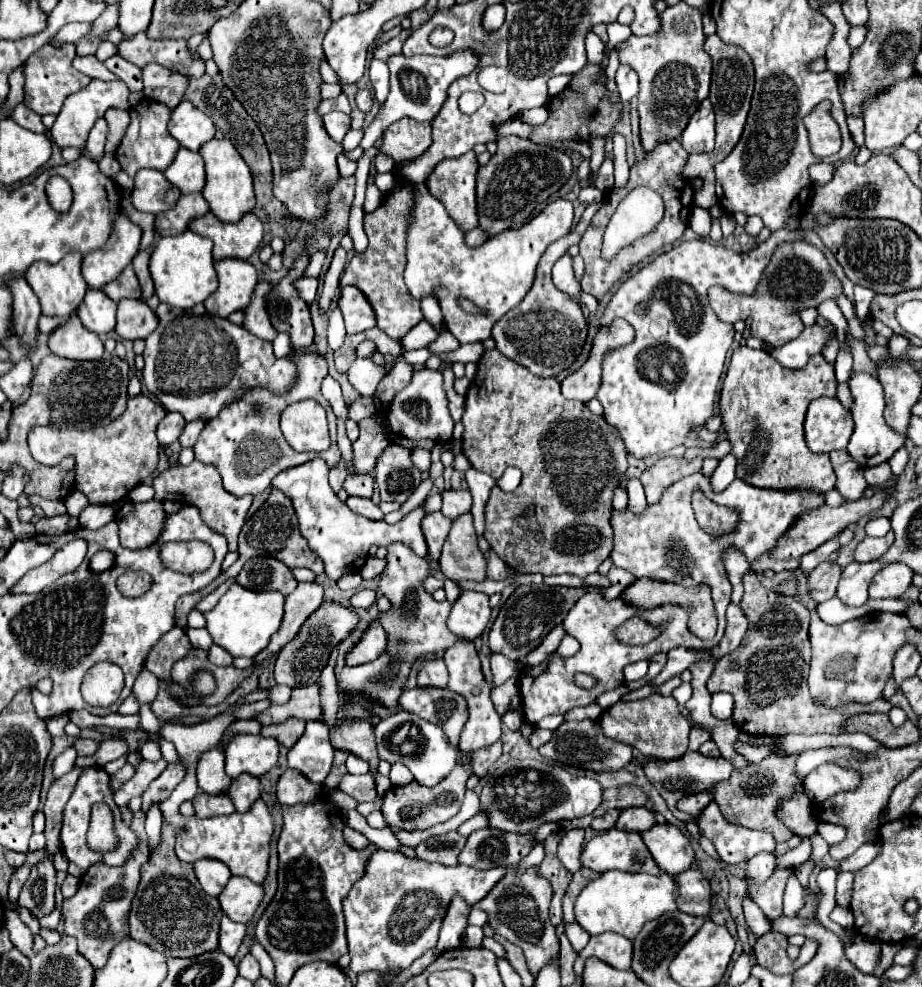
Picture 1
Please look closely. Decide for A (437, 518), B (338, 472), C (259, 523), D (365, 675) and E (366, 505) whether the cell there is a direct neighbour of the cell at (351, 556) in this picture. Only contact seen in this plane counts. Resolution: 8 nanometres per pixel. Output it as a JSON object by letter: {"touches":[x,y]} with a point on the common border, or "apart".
{"A":{"touches":[424,536]},"B":{"touches":[329,483]},"C":{"touches":[299,527]},"D":{"touches":[408,547]},"E":{"touches":[361,516]}}

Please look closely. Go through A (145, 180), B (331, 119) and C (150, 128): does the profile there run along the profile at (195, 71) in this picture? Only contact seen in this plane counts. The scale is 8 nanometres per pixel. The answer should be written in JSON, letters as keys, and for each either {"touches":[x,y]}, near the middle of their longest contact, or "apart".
{"A":"apart","B":"apart","C":"apart"}

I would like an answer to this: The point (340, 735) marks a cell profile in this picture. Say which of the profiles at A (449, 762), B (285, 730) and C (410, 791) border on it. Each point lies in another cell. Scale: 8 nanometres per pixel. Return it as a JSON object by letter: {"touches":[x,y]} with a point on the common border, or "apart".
{"A":{"touches":[377,742]},"B":"apart","C":"apart"}

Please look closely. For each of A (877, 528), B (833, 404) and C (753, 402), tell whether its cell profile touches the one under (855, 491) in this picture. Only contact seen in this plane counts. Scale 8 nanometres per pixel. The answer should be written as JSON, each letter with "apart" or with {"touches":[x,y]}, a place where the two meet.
{"A":"apart","B":{"touches":[837,449]},"C":{"touches":[832,469]}}

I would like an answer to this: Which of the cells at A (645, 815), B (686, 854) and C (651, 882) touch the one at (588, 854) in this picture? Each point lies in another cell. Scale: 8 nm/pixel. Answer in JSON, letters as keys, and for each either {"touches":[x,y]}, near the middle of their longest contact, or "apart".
{"A":{"touches":[626,830]},"B":{"touches":[651,853]},"C":{"touches":[632,872]}}

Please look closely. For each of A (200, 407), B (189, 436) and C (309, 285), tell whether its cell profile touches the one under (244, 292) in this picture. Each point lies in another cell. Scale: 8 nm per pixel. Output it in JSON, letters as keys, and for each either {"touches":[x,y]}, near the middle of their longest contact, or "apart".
{"A":{"touches":[212,313]},"B":"apart","C":"apart"}

